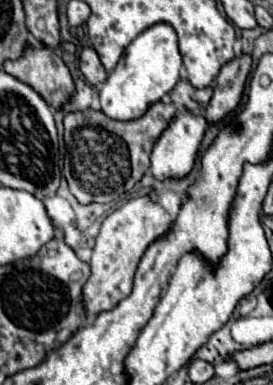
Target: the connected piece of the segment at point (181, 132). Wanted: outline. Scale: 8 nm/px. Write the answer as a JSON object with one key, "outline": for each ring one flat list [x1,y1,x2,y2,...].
{"outline":[[179,111,175,115,175,119,169,123,169,127,163,131,163,135,159,137,159,141,153,147,151,153,151,175,159,181,167,181,167,179,183,179,185,175,189,175,195,167,195,159,199,153,199,145,203,141,207,129,207,121,205,117,193,117,189,111]]}

